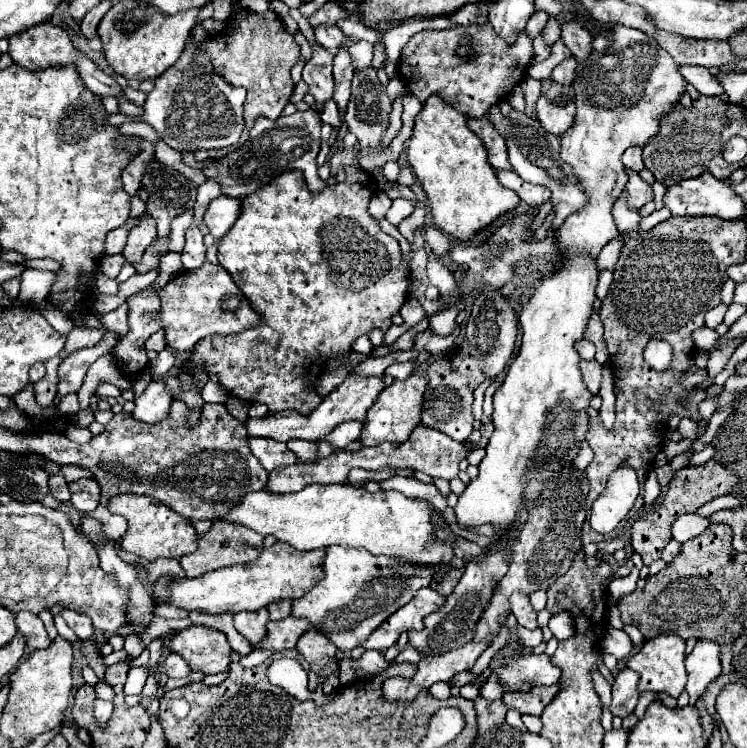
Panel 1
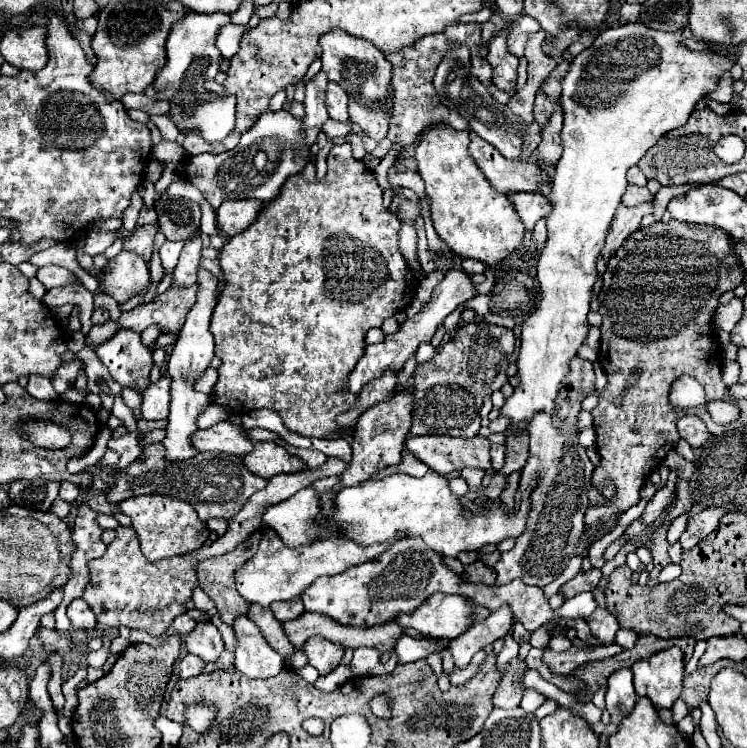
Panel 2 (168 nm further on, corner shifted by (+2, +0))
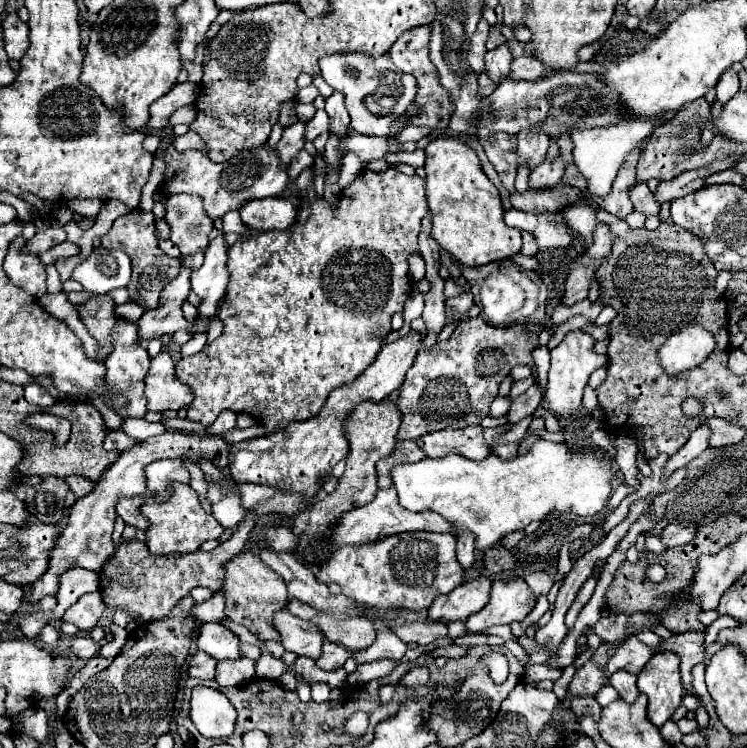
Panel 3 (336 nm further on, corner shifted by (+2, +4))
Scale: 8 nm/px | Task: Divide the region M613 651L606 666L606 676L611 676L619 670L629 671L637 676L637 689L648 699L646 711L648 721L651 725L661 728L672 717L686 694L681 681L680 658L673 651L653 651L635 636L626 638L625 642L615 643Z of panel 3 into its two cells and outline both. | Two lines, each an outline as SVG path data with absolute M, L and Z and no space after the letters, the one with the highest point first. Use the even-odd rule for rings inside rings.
M631 636L625 642L615 643L614 653L606 666L606 676L611 676L615 671L625 670L638 676L650 658L653 658L653 649L641 643L638 637Z
M654 651L653 658L638 673L637 689L648 699L646 715L649 723L661 728L672 717L686 694L682 686L681 660L678 655L673 651Z

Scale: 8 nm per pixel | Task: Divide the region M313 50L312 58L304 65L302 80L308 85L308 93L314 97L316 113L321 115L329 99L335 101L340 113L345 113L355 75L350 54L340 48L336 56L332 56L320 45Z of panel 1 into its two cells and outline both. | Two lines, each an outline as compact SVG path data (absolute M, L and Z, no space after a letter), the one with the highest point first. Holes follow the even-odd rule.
M315 46L312 58L304 65L302 80L308 85L308 93L316 102L316 113L321 115L324 104L333 99L333 56L326 49Z
M339 49L336 56L333 56L333 100L340 113L347 111L347 106L351 97L352 78L355 75L352 68L352 61L350 54L346 49Z

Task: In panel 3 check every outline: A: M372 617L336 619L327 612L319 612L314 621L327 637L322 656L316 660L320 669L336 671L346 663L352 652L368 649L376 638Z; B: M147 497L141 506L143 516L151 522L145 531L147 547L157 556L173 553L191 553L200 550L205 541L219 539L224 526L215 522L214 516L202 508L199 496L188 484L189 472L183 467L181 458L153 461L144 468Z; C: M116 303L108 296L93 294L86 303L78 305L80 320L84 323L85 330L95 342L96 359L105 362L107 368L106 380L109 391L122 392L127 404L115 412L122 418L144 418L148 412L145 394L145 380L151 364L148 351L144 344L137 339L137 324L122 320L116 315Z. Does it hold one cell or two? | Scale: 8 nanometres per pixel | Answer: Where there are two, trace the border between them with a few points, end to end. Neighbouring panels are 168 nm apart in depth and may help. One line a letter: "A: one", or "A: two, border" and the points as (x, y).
A: two, border (327, 640), (329, 639), (332, 642), (341, 644), (351, 652)
B: two, border (187, 484), (175, 482), (171, 494), (163, 502), (157, 502), (147, 496)
C: two, border (122, 320), (116, 324), (112, 331), (112, 349), (105, 357), (105, 361)

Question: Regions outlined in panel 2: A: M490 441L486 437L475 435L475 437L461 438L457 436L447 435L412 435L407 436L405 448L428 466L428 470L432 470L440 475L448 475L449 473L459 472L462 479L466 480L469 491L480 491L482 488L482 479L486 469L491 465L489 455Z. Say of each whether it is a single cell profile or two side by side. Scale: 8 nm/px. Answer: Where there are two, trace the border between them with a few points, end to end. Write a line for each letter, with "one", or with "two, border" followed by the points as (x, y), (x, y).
A: two, border (458, 471), (465, 467), (477, 467), (484, 471)

